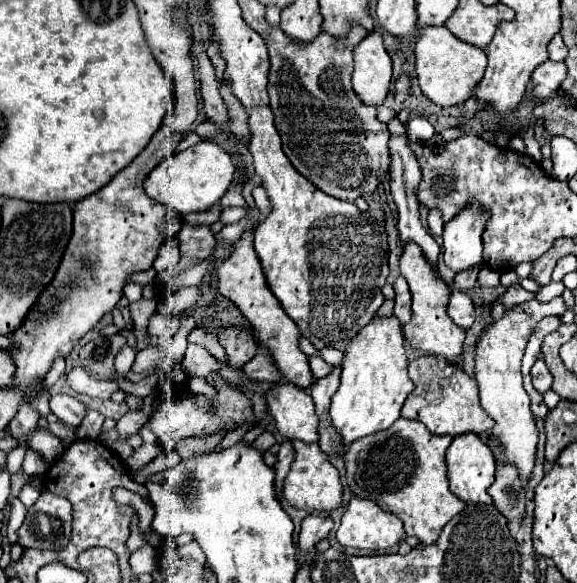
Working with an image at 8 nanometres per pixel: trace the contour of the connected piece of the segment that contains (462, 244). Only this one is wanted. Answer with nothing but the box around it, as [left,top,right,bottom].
[444,203,490,273]

